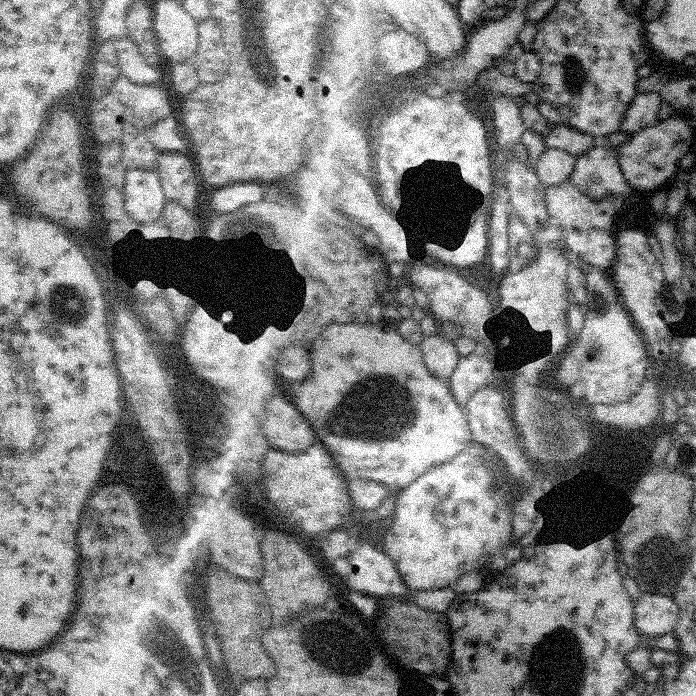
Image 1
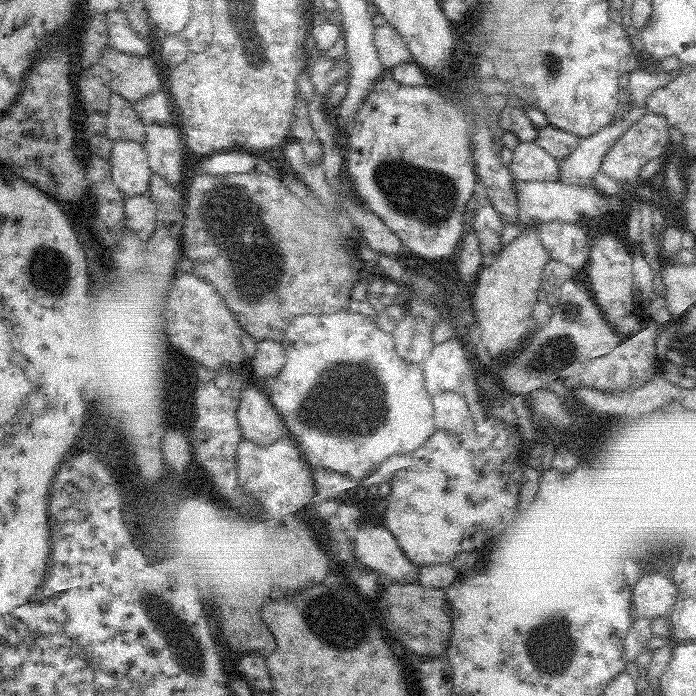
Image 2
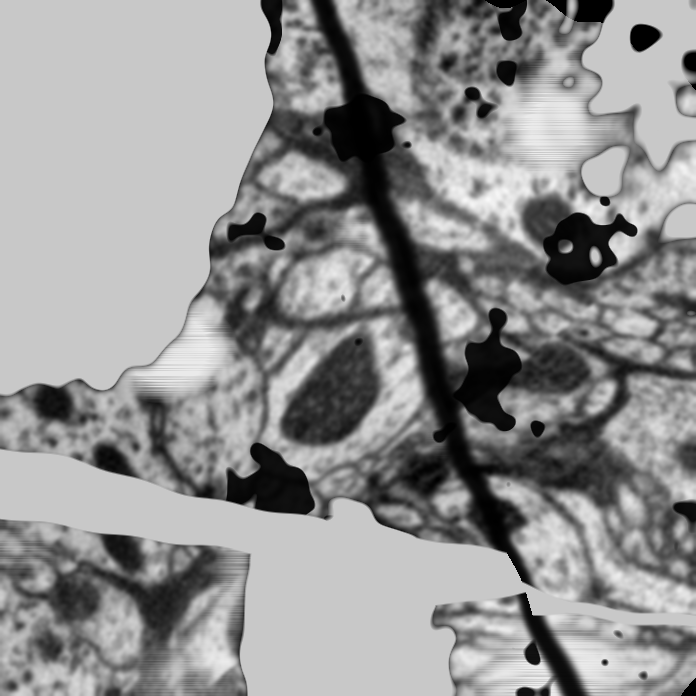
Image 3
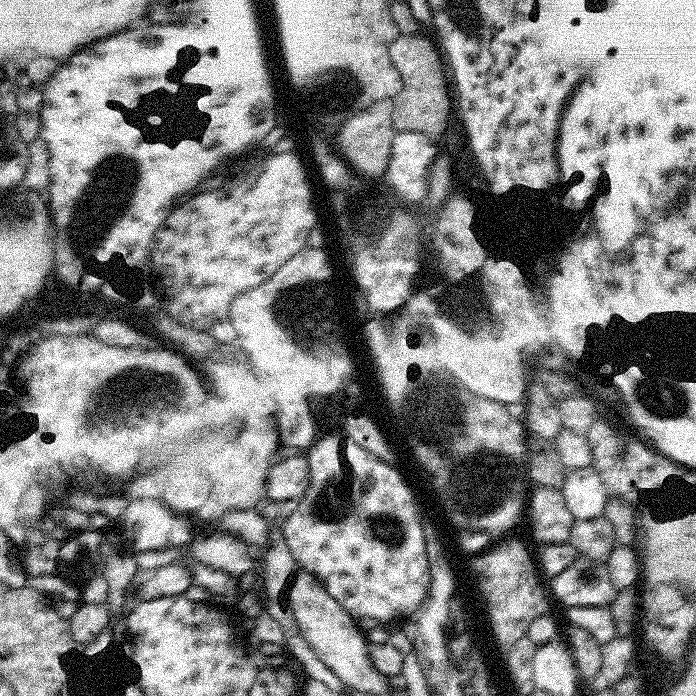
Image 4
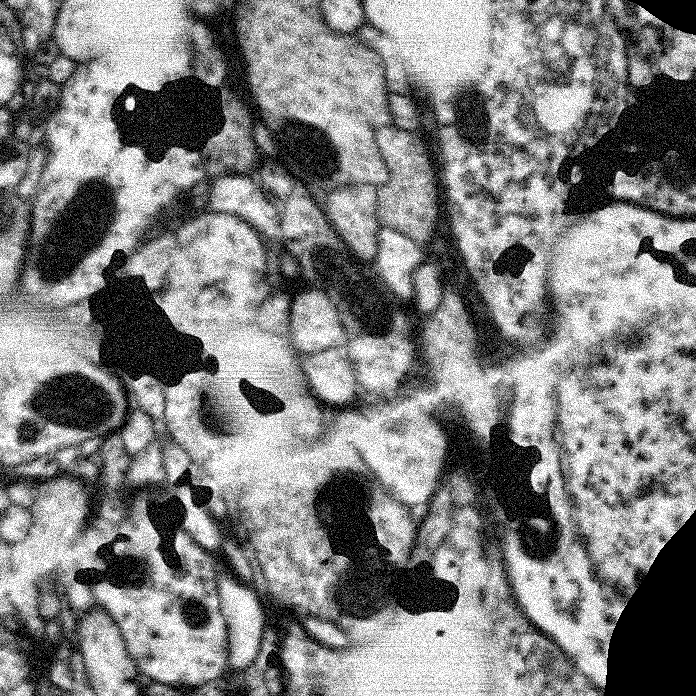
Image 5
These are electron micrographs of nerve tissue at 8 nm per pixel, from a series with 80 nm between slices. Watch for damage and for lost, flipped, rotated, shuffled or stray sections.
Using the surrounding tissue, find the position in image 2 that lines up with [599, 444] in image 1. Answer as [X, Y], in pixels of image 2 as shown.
[603, 428]

